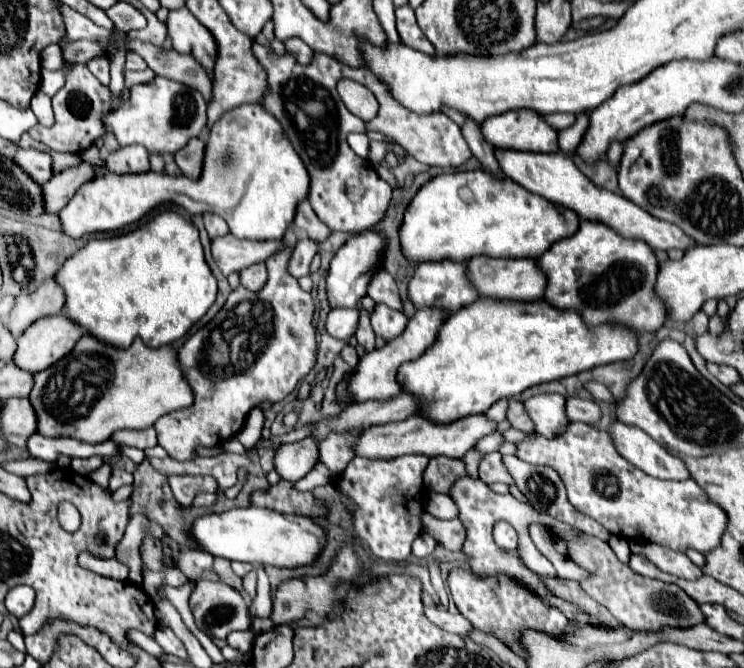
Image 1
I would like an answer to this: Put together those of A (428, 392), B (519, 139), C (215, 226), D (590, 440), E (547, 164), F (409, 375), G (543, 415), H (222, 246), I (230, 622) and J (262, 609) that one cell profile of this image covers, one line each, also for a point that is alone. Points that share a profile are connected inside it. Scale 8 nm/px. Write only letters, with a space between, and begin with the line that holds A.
A F
B
C
D
E
G
H
I
J

